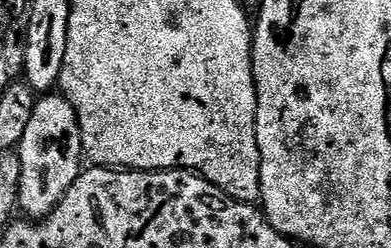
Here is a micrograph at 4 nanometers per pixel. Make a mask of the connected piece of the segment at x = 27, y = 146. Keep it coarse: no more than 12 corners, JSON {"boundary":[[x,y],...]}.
{"boundary":[[65,94],[35,101],[16,153],[17,209],[44,219],[84,169]]}

